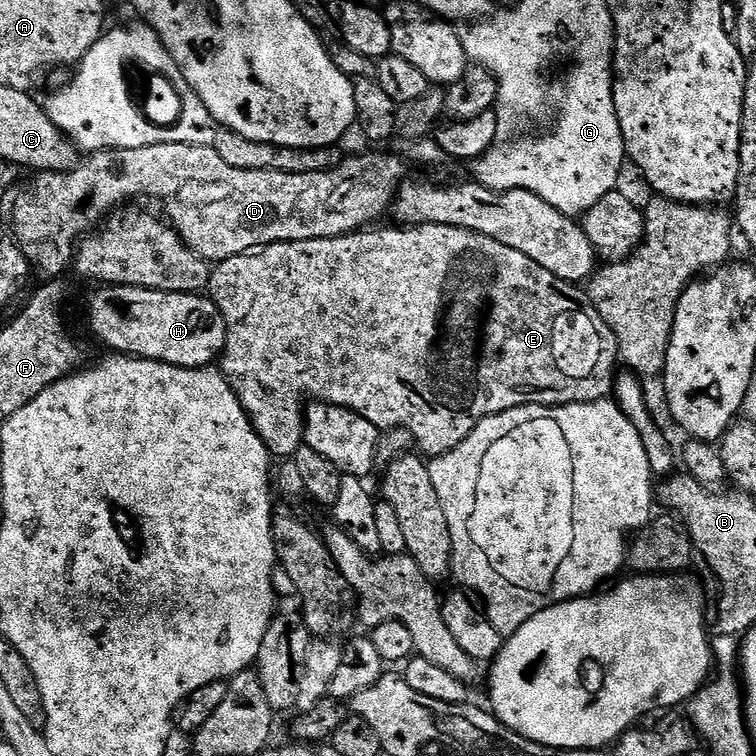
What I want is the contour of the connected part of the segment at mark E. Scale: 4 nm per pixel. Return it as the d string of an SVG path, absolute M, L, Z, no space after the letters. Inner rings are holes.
M417 224L415 226L391 226L392 228L384 228L381 232L372 232L373 230L357 230L348 233L347 236L335 236L334 238L318 238L317 240L295 240L294 242L282 242L281 244L268 244L259 250L251 252L243 252L240 256L235 256L229 260L221 260L211 269L206 289L207 295L216 303L216 308L222 314L224 319L224 350L218 357L219 375L224 377L224 381L228 383L228 391L232 392L238 398L238 402L242 406L242 410L248 416L249 423L252 424L252 431L255 439L263 444L265 453L276 456L295 457L296 451L302 446L304 438L304 425L306 423L305 415L302 413L302 404L300 408L300 396L309 396L307 399L312 402L322 404L333 404L339 408L350 410L354 414L358 414L362 418L366 418L366 422L370 422L375 428L381 430L391 430L394 428L405 428L410 433L414 441L415 447L419 449L425 457L435 458L437 456L445 456L450 450L454 450L461 444L465 438L472 433L473 428L480 423L481 420L488 416L497 416L506 410L514 410L521 408L527 404L547 404L549 406L559 406L562 404L585 404L586 402L594 402L611 397L614 392L614 381L618 375L618 357L620 347L616 345L616 335L610 330L610 326L606 326L606 322L596 314L596 307L587 295L577 285L568 283L567 280L558 278L554 274L550 274L550 270L542 270L542 266L538 266L538 262L534 262L534 258L526 258L526 254L521 254L519 250L510 250L510 246L502 246L502 242L494 242L494 238L486 238L486 234L478 234L474 230L466 230L458 226L438 226L437 224Z

